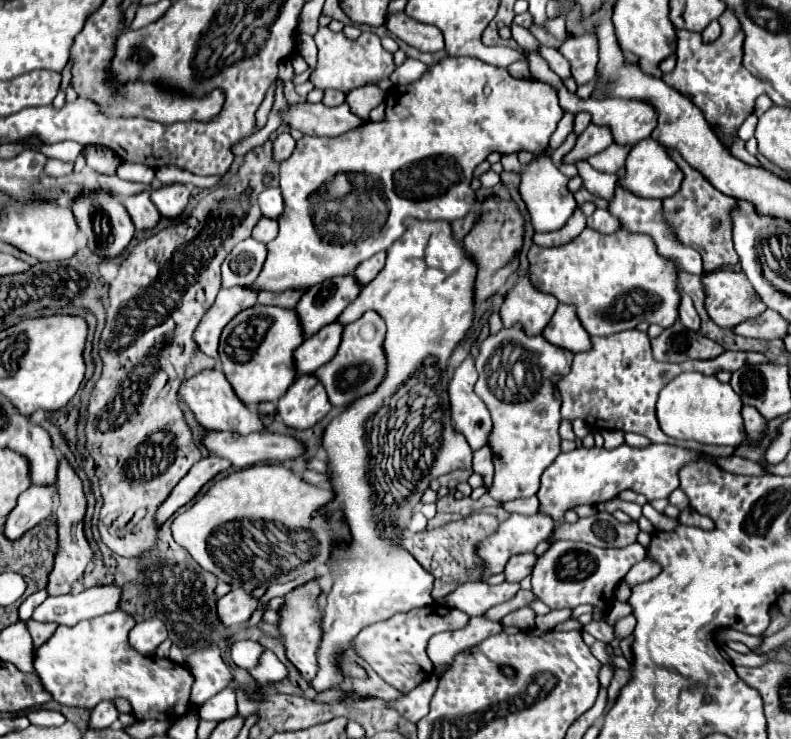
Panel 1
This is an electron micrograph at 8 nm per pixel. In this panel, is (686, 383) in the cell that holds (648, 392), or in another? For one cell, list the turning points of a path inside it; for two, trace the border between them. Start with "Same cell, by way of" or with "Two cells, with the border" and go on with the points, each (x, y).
Two cells, with the border (716, 376), (704, 375), (704, 373), (700, 372), (685, 372), (680, 376), (674, 377), (660, 391), (656, 405), (656, 415), (662, 430)

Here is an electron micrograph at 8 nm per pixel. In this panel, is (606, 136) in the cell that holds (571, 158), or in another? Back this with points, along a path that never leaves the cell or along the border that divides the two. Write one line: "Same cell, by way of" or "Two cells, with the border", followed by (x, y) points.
Same cell, by way of (588, 148)

